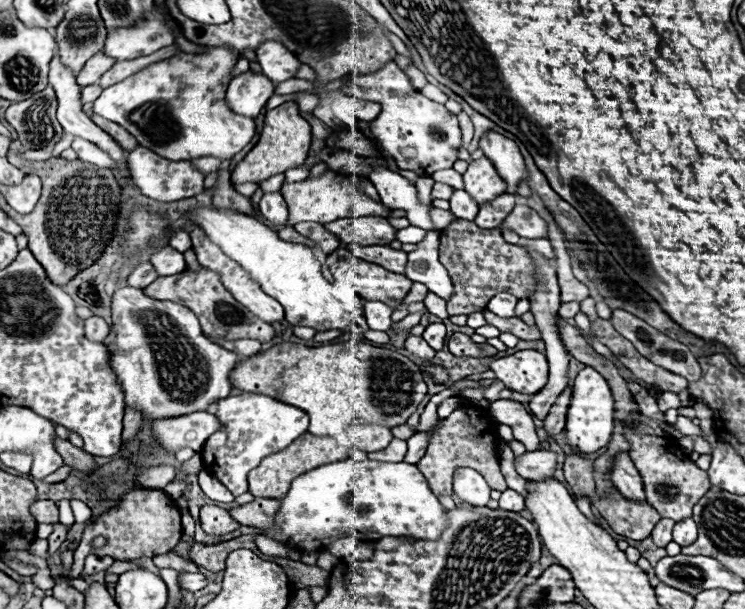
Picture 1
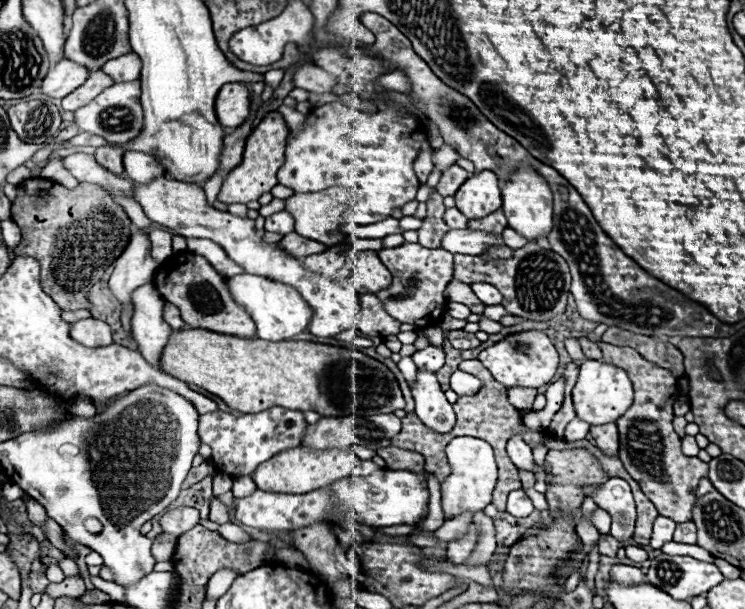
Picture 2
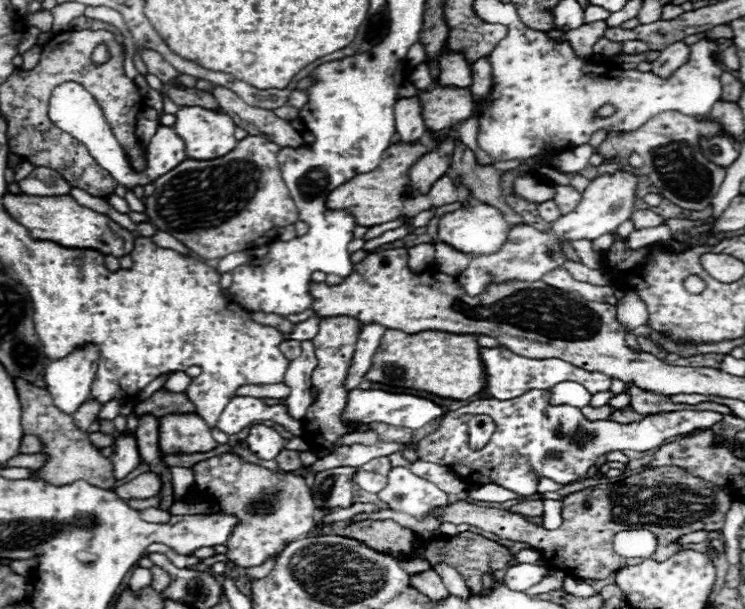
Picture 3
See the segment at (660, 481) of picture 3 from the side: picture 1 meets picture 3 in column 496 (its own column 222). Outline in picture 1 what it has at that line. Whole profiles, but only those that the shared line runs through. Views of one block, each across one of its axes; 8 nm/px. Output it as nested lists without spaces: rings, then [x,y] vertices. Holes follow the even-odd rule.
[[[202,506],[200,524],[202,524],[202,530],[212,536],[230,534],[240,528],[240,524],[228,514],[228,510],[218,508],[218,506]]]

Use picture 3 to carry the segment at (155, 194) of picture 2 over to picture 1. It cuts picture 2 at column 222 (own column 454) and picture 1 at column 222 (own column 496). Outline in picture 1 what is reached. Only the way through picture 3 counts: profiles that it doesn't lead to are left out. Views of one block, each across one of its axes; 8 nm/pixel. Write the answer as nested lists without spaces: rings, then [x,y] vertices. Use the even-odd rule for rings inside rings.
[[[196,208],[190,212],[190,220],[208,232],[208,238],[216,242],[224,254],[248,270],[268,296],[284,306],[286,320],[292,326],[308,326],[316,332],[342,330],[348,334],[364,334],[368,330],[364,320],[364,299],[356,294],[354,284],[348,278],[336,280],[334,274],[328,281],[320,272],[320,262],[308,246],[284,242],[260,220],[236,214],[234,210]]]

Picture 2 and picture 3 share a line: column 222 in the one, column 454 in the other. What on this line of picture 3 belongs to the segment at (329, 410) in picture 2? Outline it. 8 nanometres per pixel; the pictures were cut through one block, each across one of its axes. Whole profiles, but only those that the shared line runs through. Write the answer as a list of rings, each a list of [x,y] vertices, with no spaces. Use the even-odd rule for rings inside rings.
[[[386,330],[372,360],[374,362],[368,374],[364,376],[370,382],[380,382],[398,388],[414,388],[452,400],[468,400],[470,396],[486,388],[486,370],[480,358],[480,346],[476,336],[468,334],[450,334],[436,330],[406,334],[400,330]],[[404,382],[420,382],[420,384],[404,384]]]

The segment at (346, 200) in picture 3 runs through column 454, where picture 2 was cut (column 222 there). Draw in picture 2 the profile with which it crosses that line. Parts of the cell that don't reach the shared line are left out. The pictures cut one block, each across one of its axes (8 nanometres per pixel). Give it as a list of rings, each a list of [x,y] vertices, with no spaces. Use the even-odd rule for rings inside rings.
[[[276,110],[268,112],[262,118],[262,122],[254,128],[254,132],[248,136],[242,162],[224,178],[218,200],[224,202],[224,204],[232,204],[232,202],[248,204],[250,200],[258,200],[264,192],[270,192],[272,186],[278,184],[276,172],[284,164],[286,138],[288,138],[288,126],[284,122],[284,116],[280,112],[276,112]]]

